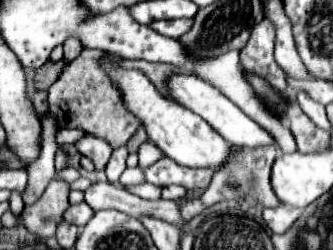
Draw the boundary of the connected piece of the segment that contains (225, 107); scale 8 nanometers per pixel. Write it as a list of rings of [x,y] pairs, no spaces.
[[[172,75],[168,79],[168,91],[170,91],[174,101],[188,107],[196,115],[200,115],[216,133],[220,133],[232,145],[238,145],[238,147],[264,147],[264,145],[274,143],[272,135],[266,129],[262,129],[256,121],[252,121],[248,115],[244,115],[244,111],[240,107],[236,107],[230,99],[226,99],[226,95],[222,95],[216,87],[212,87],[210,83],[206,83],[204,79],[200,79],[196,75]]]

